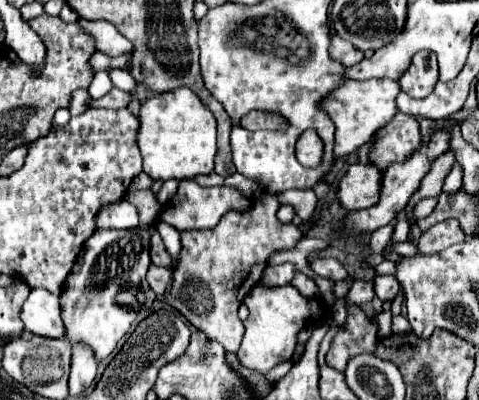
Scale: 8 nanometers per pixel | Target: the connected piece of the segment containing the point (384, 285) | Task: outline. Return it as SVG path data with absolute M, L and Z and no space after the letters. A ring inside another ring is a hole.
M382 275L382 277L376 277L374 281L374 293L378 299L382 301L392 301L400 291L400 285L396 281L394 275Z

